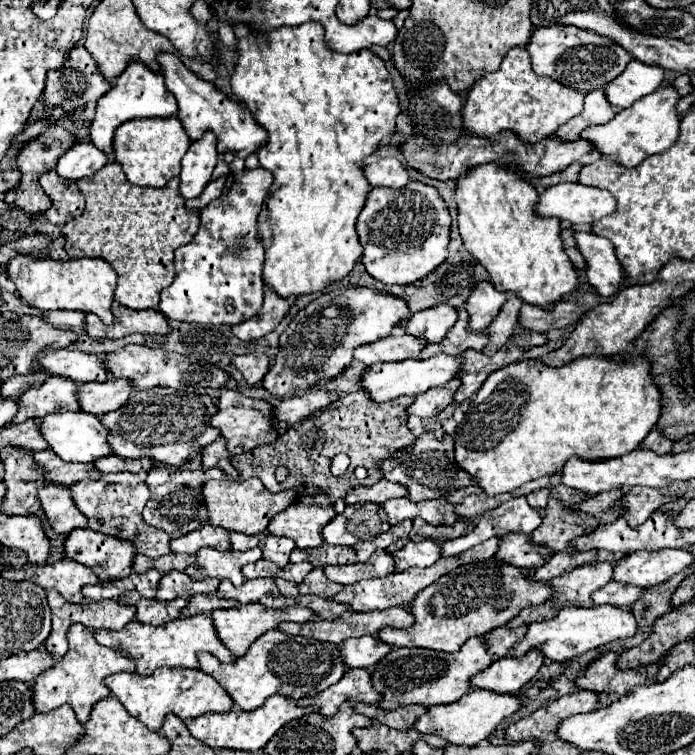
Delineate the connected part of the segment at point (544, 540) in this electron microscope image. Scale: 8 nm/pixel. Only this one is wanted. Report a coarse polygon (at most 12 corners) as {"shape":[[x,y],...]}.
{"shape":[[559,498],[543,510],[535,544],[555,552],[599,528],[595,516]]}

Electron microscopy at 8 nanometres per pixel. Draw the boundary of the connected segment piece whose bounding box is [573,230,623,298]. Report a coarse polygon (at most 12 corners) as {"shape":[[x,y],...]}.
{"shape":[[573,232],[587,278],[603,298],[623,280],[613,244],[593,232]]}

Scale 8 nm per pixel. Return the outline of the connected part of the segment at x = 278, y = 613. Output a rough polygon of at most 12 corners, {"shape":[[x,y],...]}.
{"shape":[[259,602],[211,612],[235,656],[283,620],[309,622],[305,606],[273,610]]}

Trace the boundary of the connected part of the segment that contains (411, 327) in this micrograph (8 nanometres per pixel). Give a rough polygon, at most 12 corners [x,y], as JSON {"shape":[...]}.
{"shape":[[451,304],[413,314],[405,330],[443,340],[459,314]]}

